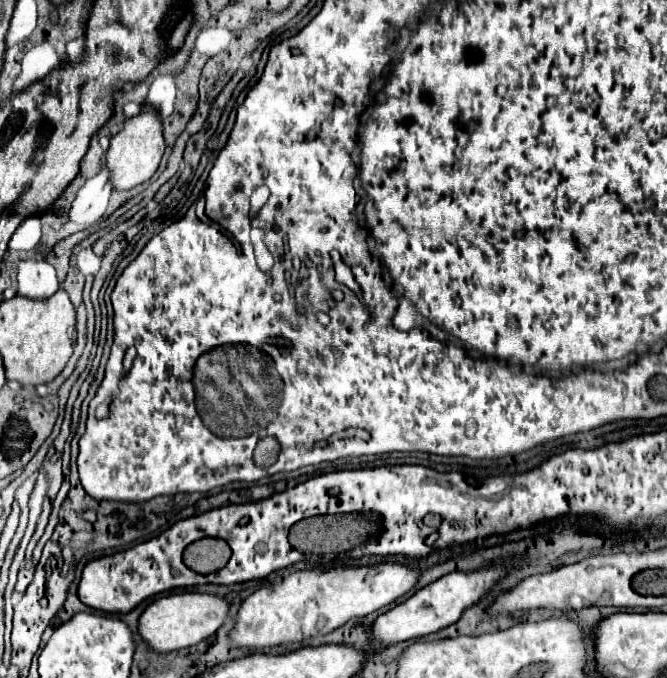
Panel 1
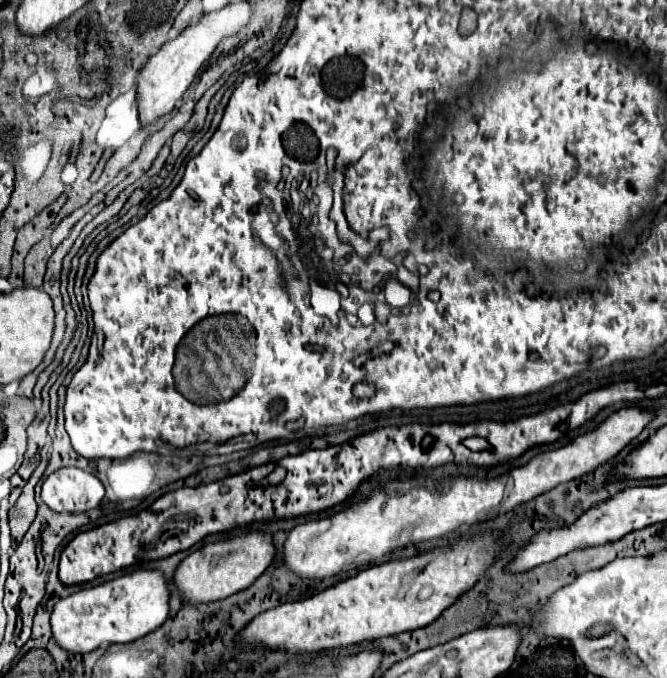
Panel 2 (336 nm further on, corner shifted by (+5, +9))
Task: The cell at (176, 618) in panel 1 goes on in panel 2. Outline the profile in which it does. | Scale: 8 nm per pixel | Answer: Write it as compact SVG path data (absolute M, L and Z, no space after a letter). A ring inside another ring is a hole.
M247 533L233 539L223 539L185 557L175 571L175 585L185 603L199 605L227 599L233 593L247 589L273 561L275 547L271 539L265 539L263 533Z

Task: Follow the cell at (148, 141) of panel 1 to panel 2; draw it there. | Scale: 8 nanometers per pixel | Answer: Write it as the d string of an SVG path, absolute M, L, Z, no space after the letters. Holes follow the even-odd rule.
M249 3L227 5L215 13L195 19L173 41L167 41L153 57L149 57L149 61L145 63L145 67L139 73L139 81L137 81L137 107L139 107L141 125L149 125L155 119L171 113L175 103L187 91L187 87L193 83L197 71L209 59L209 55L215 51L219 41L229 35L235 35L241 27L247 25L249 17L251 17Z

